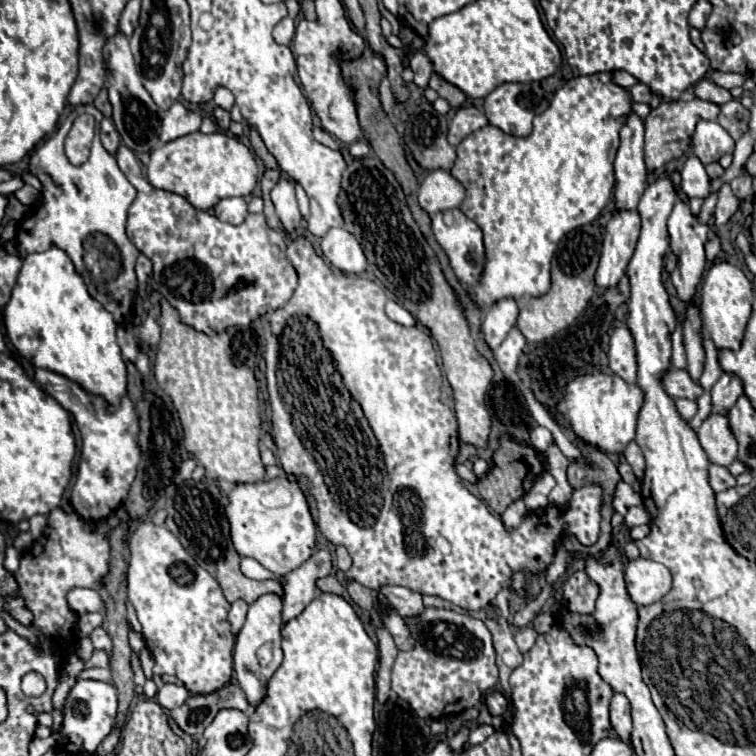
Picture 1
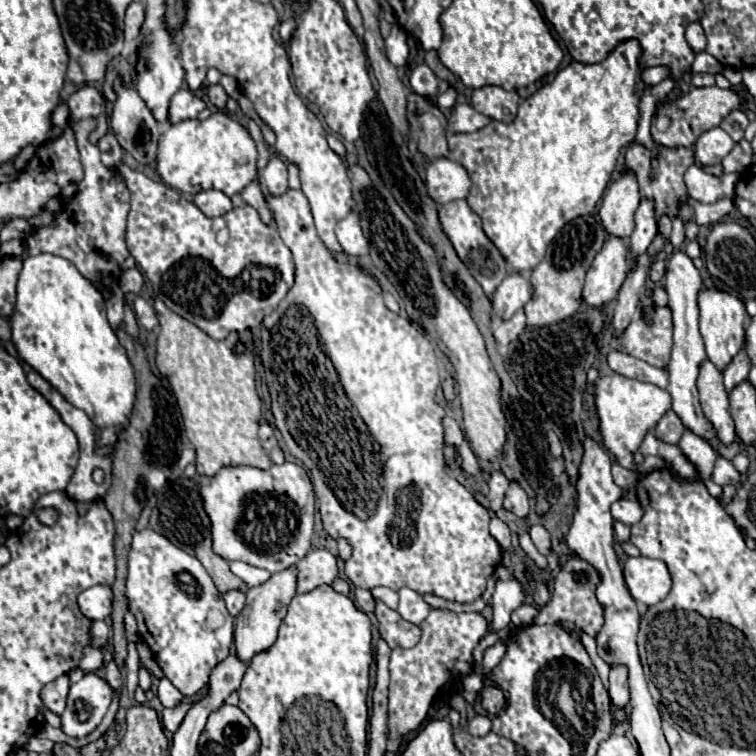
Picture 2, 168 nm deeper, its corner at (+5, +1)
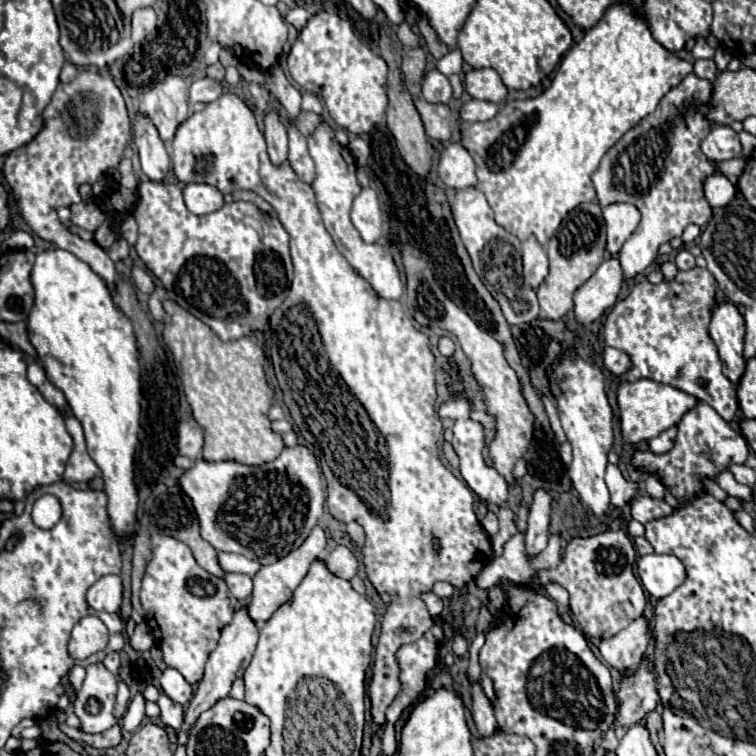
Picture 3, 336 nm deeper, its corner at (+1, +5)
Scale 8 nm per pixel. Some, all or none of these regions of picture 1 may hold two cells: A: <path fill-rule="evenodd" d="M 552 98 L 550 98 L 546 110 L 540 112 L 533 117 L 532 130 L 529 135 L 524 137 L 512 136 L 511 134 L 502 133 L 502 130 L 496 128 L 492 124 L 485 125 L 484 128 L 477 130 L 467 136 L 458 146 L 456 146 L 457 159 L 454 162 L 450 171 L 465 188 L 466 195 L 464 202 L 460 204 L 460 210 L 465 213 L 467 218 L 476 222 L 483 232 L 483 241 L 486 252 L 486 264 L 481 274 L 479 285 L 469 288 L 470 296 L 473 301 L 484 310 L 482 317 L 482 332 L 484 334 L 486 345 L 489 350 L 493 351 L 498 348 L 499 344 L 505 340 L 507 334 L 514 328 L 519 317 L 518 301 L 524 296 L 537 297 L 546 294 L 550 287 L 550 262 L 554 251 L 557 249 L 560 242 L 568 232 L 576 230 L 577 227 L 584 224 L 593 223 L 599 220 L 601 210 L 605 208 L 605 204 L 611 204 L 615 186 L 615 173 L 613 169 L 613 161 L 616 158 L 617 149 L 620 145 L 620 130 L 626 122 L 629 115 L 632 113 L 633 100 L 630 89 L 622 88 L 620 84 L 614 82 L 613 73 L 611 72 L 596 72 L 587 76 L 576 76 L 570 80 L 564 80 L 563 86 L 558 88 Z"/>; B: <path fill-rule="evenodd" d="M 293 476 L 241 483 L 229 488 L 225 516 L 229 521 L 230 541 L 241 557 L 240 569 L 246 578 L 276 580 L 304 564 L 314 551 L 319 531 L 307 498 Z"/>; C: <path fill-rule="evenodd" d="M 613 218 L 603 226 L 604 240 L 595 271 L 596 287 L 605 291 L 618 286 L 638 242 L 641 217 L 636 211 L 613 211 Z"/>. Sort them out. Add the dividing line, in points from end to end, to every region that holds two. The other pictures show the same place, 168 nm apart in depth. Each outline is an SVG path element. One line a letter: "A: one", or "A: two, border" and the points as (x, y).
A: two, border (517, 301), (510, 296), (501, 297), (484, 310)
B: two, border (241, 557), (253, 557), (271, 570), (277, 577)
C: one

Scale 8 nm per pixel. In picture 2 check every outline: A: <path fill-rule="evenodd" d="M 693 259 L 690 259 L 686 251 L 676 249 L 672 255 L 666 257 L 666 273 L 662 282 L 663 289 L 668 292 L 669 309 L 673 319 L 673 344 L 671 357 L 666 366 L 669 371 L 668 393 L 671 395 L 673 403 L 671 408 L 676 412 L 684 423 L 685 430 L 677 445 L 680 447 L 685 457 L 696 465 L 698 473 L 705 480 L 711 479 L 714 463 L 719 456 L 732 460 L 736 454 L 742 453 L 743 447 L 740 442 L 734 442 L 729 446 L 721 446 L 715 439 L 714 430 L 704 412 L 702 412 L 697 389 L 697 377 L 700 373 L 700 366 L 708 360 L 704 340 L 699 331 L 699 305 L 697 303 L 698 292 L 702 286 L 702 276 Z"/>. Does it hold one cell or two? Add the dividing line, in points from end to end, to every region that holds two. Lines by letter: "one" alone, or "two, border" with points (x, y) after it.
A: two, border (685, 428), (687, 427), (701, 436), (719, 455)

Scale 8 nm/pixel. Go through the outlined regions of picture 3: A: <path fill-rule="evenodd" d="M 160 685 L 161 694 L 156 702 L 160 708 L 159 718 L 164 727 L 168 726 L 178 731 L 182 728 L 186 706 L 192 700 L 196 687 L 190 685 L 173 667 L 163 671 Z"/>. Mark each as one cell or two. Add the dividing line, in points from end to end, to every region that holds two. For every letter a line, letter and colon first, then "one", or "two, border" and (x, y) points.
A: two, border (161, 691), (173, 700), (185, 707)

